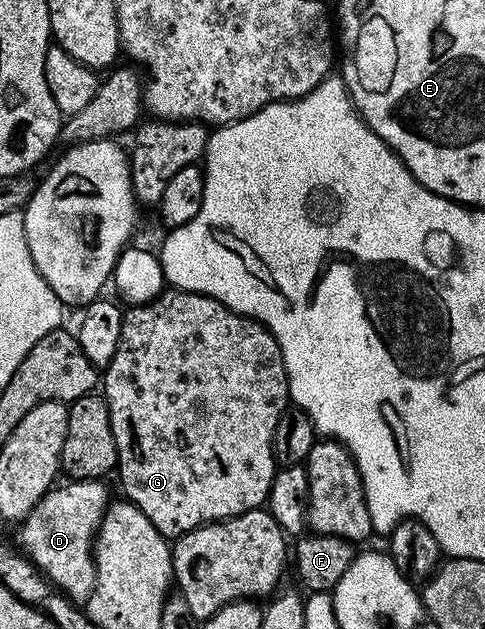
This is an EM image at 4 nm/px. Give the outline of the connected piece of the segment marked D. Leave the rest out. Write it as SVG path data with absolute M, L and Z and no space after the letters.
M81 478L79 480L65 481L65 486L61 484L53 485L42 500L23 518L19 523L16 538L19 549L25 554L36 567L44 573L45 578L52 583L55 589L61 594L67 594L71 602L77 604L87 603L88 597L94 592L96 583L96 560L94 557L94 539L100 521L104 518L104 512L109 505L108 490L103 485L103 481L94 478Z

